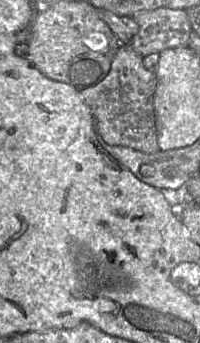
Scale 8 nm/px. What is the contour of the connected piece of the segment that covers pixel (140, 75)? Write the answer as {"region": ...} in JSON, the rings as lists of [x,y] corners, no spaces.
{"region":[[[131,43],[121,45],[107,76],[96,86],[78,93],[91,109],[97,132],[106,144],[153,154],[159,151],[154,112],[157,78],[155,72],[146,69],[143,58]]]}

